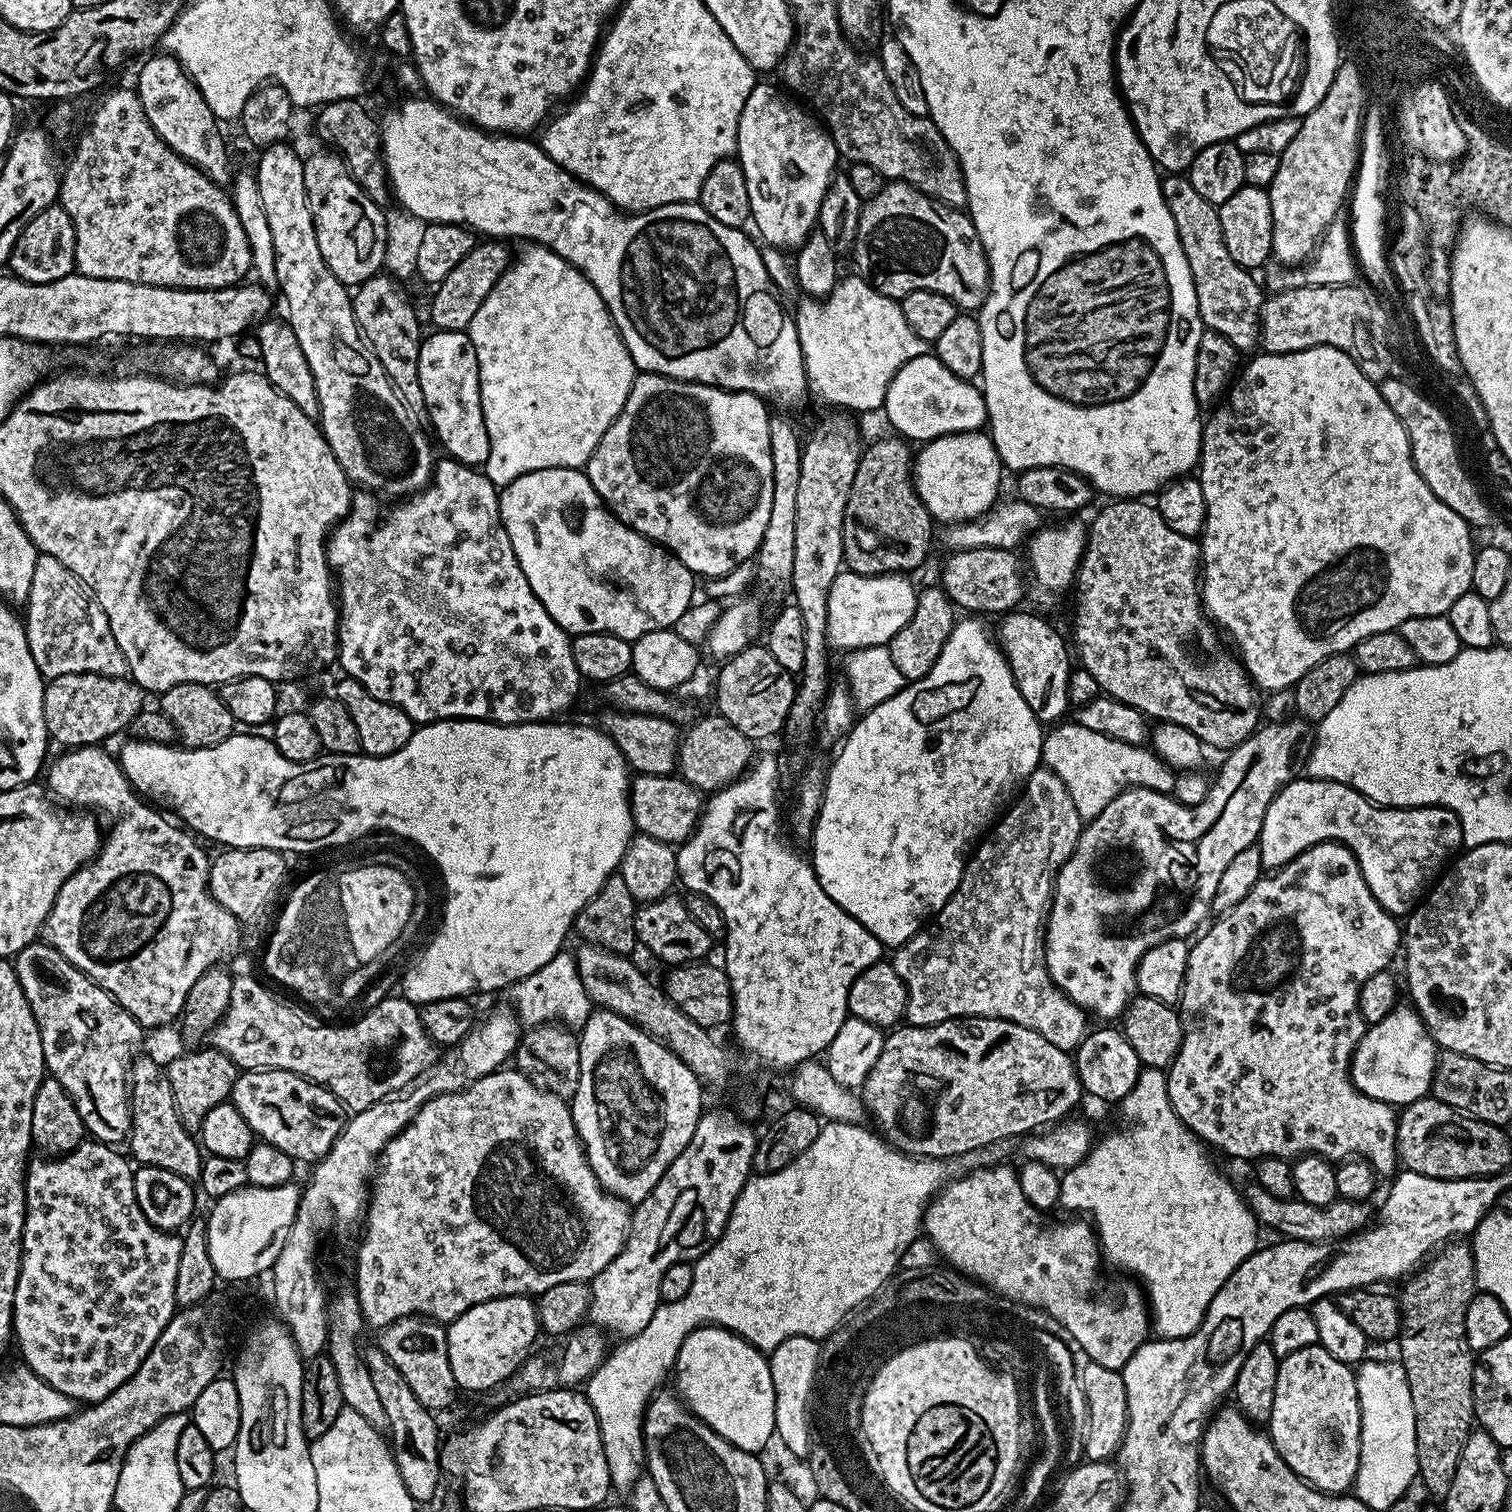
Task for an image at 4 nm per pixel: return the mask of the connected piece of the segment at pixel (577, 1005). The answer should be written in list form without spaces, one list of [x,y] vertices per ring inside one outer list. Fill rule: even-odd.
[[[562,950],[541,970],[536,970],[534,974],[509,987],[509,1003],[525,1027],[561,1022],[567,1027],[581,1028],[591,1016],[594,1006],[582,986],[575,957],[567,952]]]

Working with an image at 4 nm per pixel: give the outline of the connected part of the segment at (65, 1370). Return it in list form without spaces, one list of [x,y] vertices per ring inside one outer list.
[[[85,1142],[72,1152],[65,1152],[63,1156],[33,1159],[28,1166],[28,1176],[24,1179],[26,1214],[22,1234],[22,1266],[18,1274],[18,1286],[14,1290],[12,1307],[14,1340],[17,1345],[20,1343],[20,1352],[24,1355],[23,1363],[26,1367],[34,1374],[38,1374],[42,1382],[54,1386],[54,1390],[66,1394],[73,1402],[95,1402],[114,1394],[114,1390],[118,1390],[118,1386],[125,1384],[138,1370],[138,1366],[142,1366],[154,1342],[158,1342],[162,1330],[166,1330],[166,1326],[178,1311],[174,1286],[178,1278],[178,1254],[182,1250],[182,1239],[171,1232],[160,1231],[148,1221],[136,1197],[133,1165],[127,1155],[119,1156],[116,1152],[119,1151],[107,1144]]]

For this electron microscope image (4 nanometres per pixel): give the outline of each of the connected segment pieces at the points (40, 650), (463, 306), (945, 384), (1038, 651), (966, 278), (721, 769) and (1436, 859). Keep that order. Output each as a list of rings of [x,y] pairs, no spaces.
[[[37,555],[27,608],[28,645],[41,676],[53,680],[62,674],[124,676],[127,673],[128,663],[122,650],[118,650],[118,642],[99,602],[58,558]]]
[[[488,238],[477,243],[476,247],[446,274],[441,284],[435,285],[432,305],[428,308],[428,316],[432,319],[432,328],[437,332],[463,332],[468,329],[474,314],[478,314],[478,306],[494,290],[494,286],[502,278],[502,274],[511,266],[514,252],[500,238]]]
[[[928,354],[906,362],[906,366],[894,374],[886,390],[882,412],[897,428],[893,429],[909,442],[927,442],[959,432],[978,432],[988,419],[983,391],[975,383],[950,374],[940,360]]]
[[[1013,610],[1003,617],[1000,624],[998,643],[1000,651],[1008,659],[1014,682],[1026,698],[1026,706],[1035,714],[1041,725],[1052,726],[1065,719],[1064,711],[1069,711],[1068,683],[1073,661],[1068,661],[1070,648],[1064,645],[1060,632],[1052,624],[1047,624],[1040,616],[1025,610]]]
[[[888,180],[882,190],[878,190],[878,194],[874,194],[874,198],[863,201],[860,209],[860,217],[858,218],[858,234],[856,235],[856,243],[851,249],[850,256],[856,259],[855,271],[868,281],[870,286],[874,286],[874,290],[878,290],[883,296],[889,296],[891,300],[897,302],[904,299],[906,294],[910,294],[914,290],[930,290],[942,294],[946,298],[950,298],[956,303],[957,309],[963,310],[965,313],[975,313],[984,305],[988,297],[988,287],[990,286],[990,270],[988,269],[988,259],[984,253],[982,242],[978,238],[978,230],[974,226],[972,217],[967,211],[956,209],[952,204],[943,204],[937,200],[930,199],[926,194],[922,194],[922,190],[918,190],[912,184],[908,184],[905,180]]]
[[[718,714],[711,715],[702,717],[700,721],[697,719],[687,729],[689,732],[685,731],[680,737],[678,775],[681,780],[693,784],[702,794],[714,793],[719,788],[725,788],[727,784],[739,780],[749,771],[754,760],[753,741],[748,740],[746,734],[742,734],[734,726],[730,726],[726,718]]]
[[[1293,778],[1266,810],[1258,841],[1265,869],[1279,870],[1315,844],[1335,840],[1352,849],[1377,902],[1391,916],[1404,918],[1461,847],[1464,831],[1448,808],[1389,808],[1372,803],[1342,782],[1300,779]]]

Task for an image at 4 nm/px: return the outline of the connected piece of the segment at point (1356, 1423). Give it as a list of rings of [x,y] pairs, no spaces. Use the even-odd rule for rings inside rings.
[[[1319,1344],[1294,1350],[1278,1366],[1274,1406],[1266,1425],[1278,1454],[1319,1492],[1344,1494],[1355,1485],[1362,1446],[1362,1418],[1355,1371]]]

